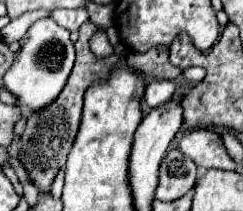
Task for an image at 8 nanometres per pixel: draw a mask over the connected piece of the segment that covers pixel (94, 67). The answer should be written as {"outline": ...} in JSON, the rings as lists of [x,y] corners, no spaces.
{"outline":[[[86,21],[80,27],[80,37],[76,41],[76,63],[74,69],[68,77],[68,83],[64,85],[62,93],[44,109],[34,111],[28,119],[26,119],[26,127],[20,135],[20,147],[18,147],[18,159],[22,163],[22,167],[28,171],[30,181],[40,189],[40,195],[46,195],[50,191],[50,185],[54,183],[56,173],[66,165],[66,157],[74,145],[80,121],[82,121],[82,105],[84,105],[84,93],[86,89],[96,83],[96,81],[104,81],[112,67],[118,63],[118,57],[110,57],[110,59],[96,59],[88,47],[90,37],[98,31],[96,25],[92,25],[90,21]]]}

